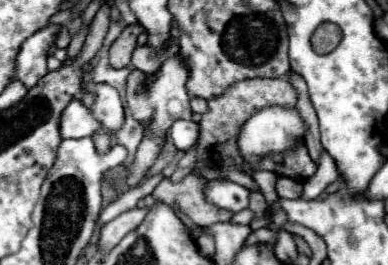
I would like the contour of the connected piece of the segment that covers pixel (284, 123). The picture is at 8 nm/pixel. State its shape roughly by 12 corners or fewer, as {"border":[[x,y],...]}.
{"border":[[266,107],[240,129],[246,161],[294,149],[306,133],[296,109]]}

